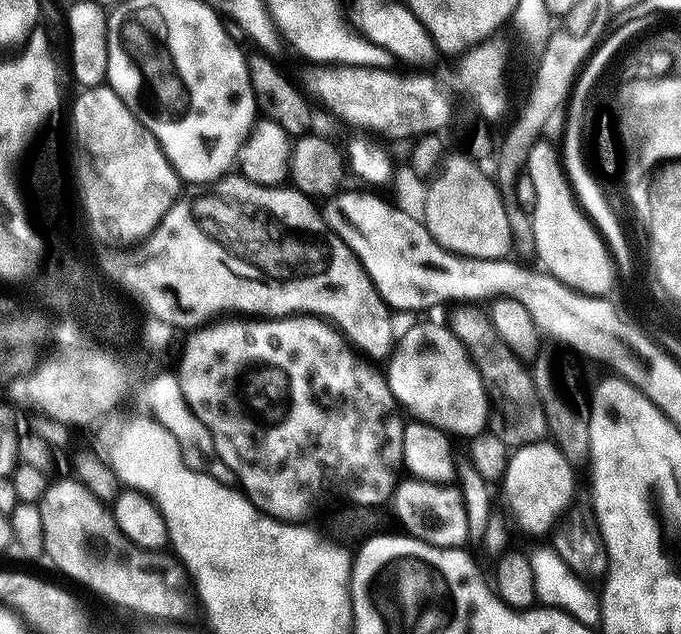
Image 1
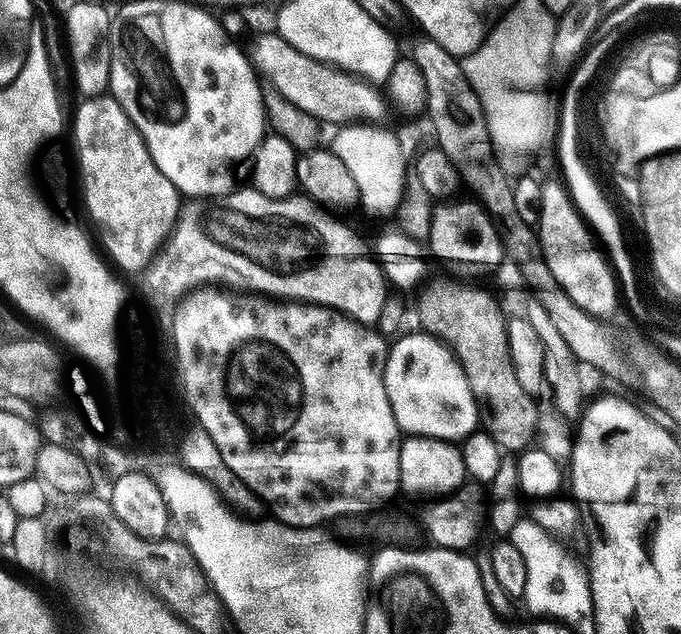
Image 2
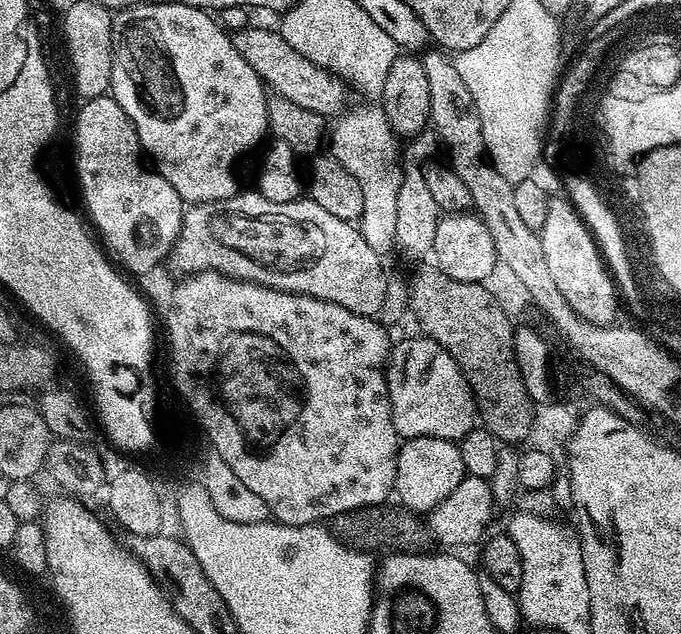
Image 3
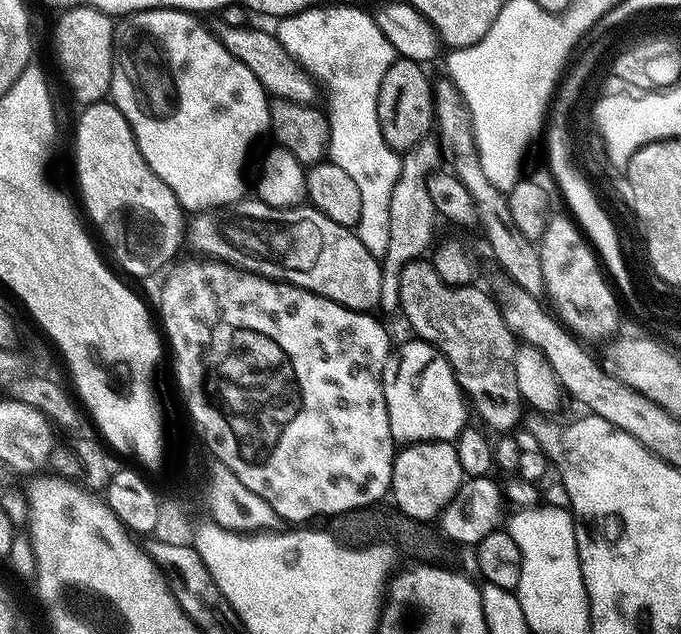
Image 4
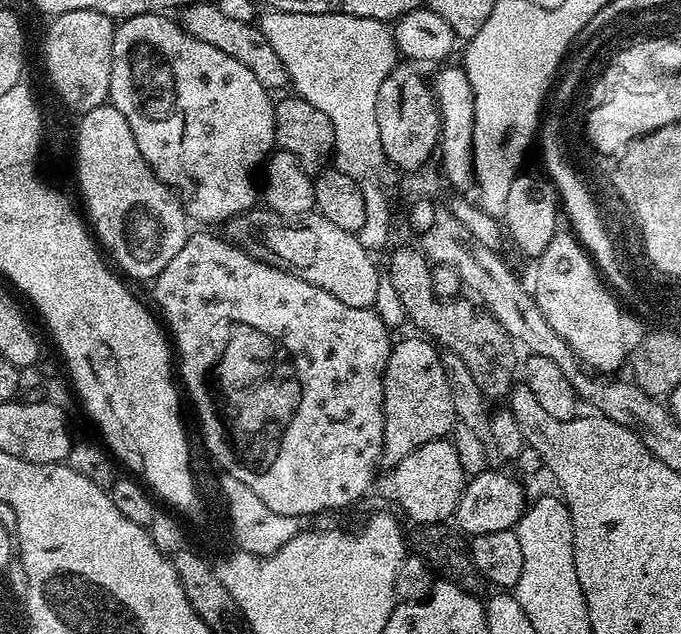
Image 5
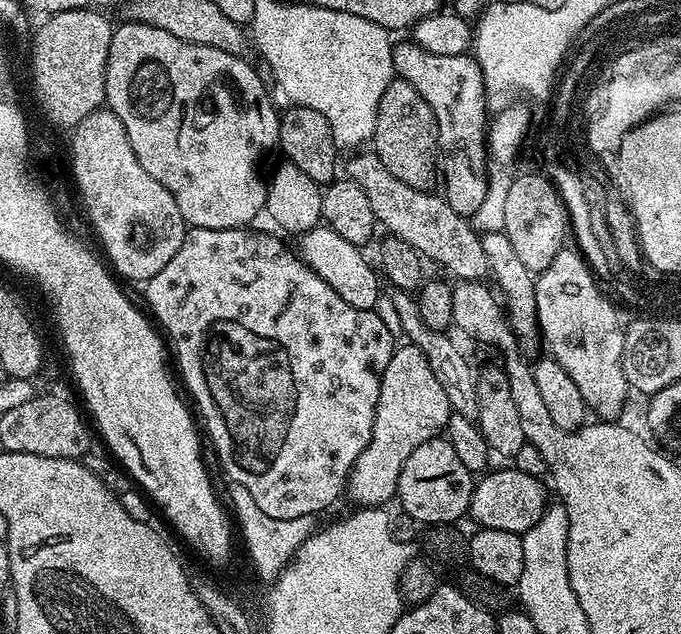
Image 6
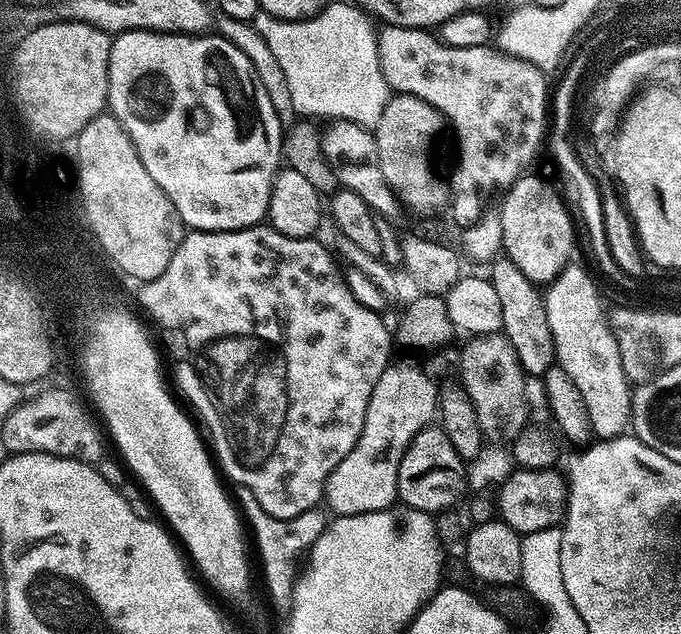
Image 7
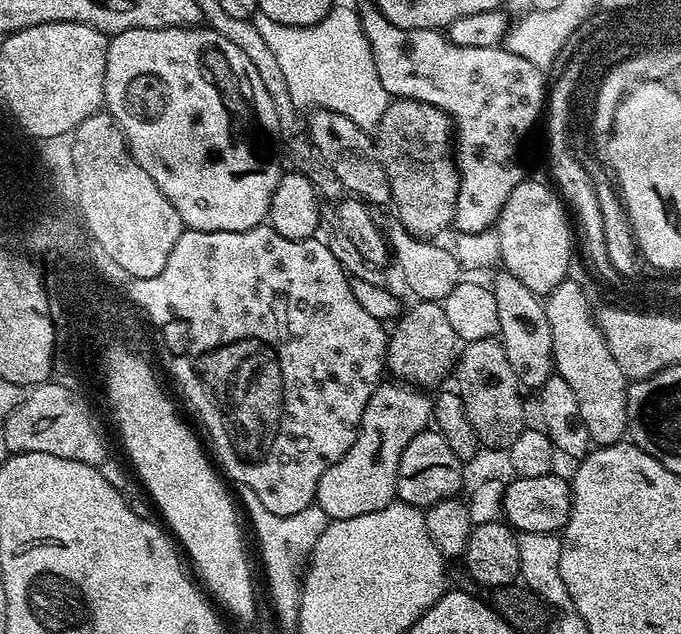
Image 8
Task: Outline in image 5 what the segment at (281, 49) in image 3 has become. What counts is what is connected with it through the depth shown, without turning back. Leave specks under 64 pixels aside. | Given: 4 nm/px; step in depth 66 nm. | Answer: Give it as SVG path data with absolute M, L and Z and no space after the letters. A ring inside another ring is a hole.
M216 2L188 5L185 3L179 9L178 14L180 14L178 23L184 31L189 32L194 38L222 50L222 54L230 54L230 58L238 58L238 62L242 62L242 66L246 66L246 70L250 70L250 74L254 74L254 78L258 78L258 82L262 82L264 88L275 90L275 88L289 83L286 70L282 66L282 58L278 58L278 54L274 54L274 46L270 46L270 42L266 42L266 38L255 23L247 24L229 18L227 14L222 14L219 3Z

